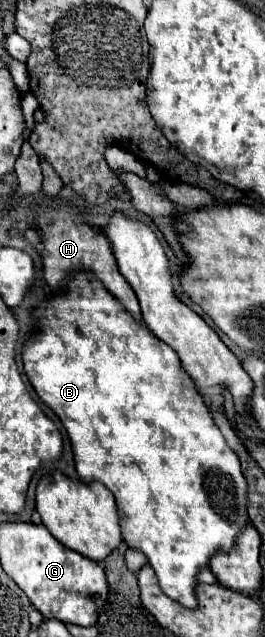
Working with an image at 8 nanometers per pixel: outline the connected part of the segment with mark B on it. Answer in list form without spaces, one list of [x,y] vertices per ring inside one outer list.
[[[75,272],[71,274],[71,278],[67,278],[65,286],[61,292],[53,294],[53,298],[41,302],[35,310],[33,310],[33,318],[37,320],[37,332],[33,336],[27,338],[27,342],[23,344],[23,366],[25,366],[25,374],[31,382],[31,386],[35,388],[37,396],[41,398],[41,402],[45,402],[63,422],[71,444],[73,444],[73,454],[75,454],[75,466],[77,466],[77,474],[79,478],[83,478],[85,482],[91,480],[99,480],[103,482],[115,496],[115,504],[117,504],[117,512],[121,518],[121,532],[123,532],[123,540],[127,542],[129,548],[135,548],[139,552],[143,552],[149,558],[149,564],[153,566],[159,584],[163,588],[163,592],[173,598],[175,602],[180,603],[189,609],[197,607],[197,599],[195,597],[195,584],[197,584],[197,572],[209,564],[211,556],[217,550],[231,550],[235,544],[235,536],[241,532],[241,528],[249,522],[247,518],[247,482],[241,474],[241,466],[237,460],[237,454],[227,446],[225,438],[221,436],[221,430],[215,426],[211,414],[207,412],[203,400],[199,394],[195,394],[195,388],[191,384],[191,380],[183,374],[181,370],[181,362],[179,356],[173,352],[173,348],[169,348],[165,342],[161,342],[157,336],[151,334],[151,330],[143,324],[143,322],[135,322],[135,318],[131,318],[131,314],[127,314],[127,310],[123,310],[123,304],[119,300],[115,300],[111,294],[107,294],[105,286],[101,286],[101,282],[97,278],[93,278],[89,272]]]

